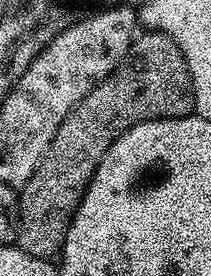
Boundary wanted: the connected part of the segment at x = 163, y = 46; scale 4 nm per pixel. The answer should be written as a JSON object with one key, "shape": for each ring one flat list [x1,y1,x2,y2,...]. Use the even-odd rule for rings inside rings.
{"shape":[[161,30,140,33,123,65,95,85,93,92,65,116,41,164,18,191,19,249,34,258,54,259,63,249,69,224,101,156,105,156,118,134,145,120,183,118,194,108,195,89,181,48]]}

